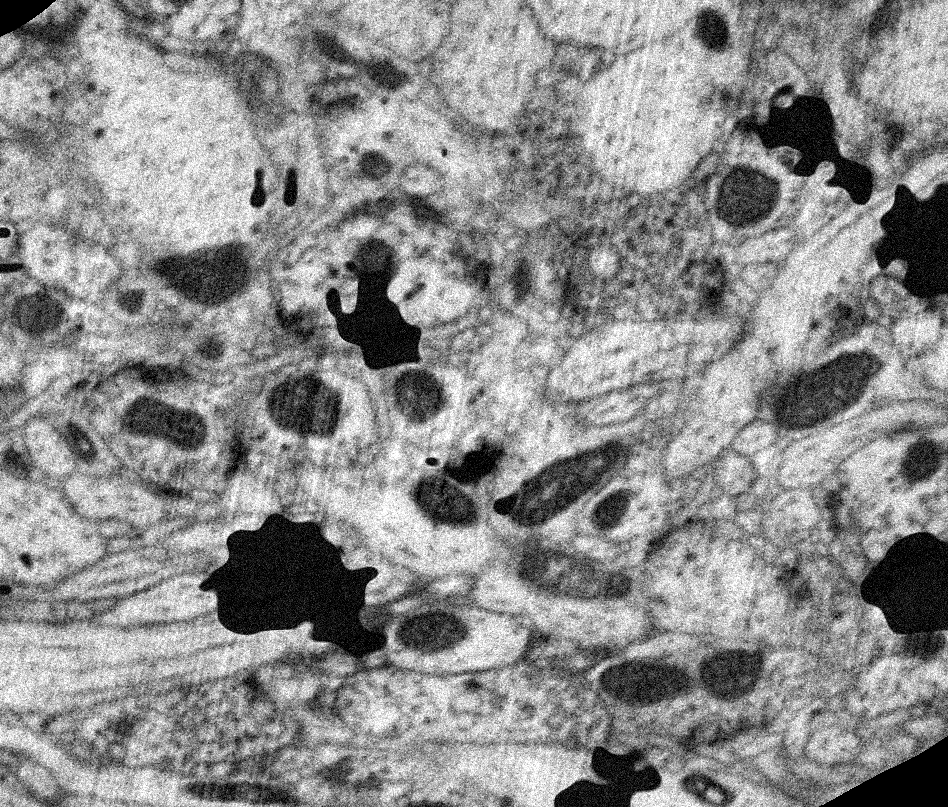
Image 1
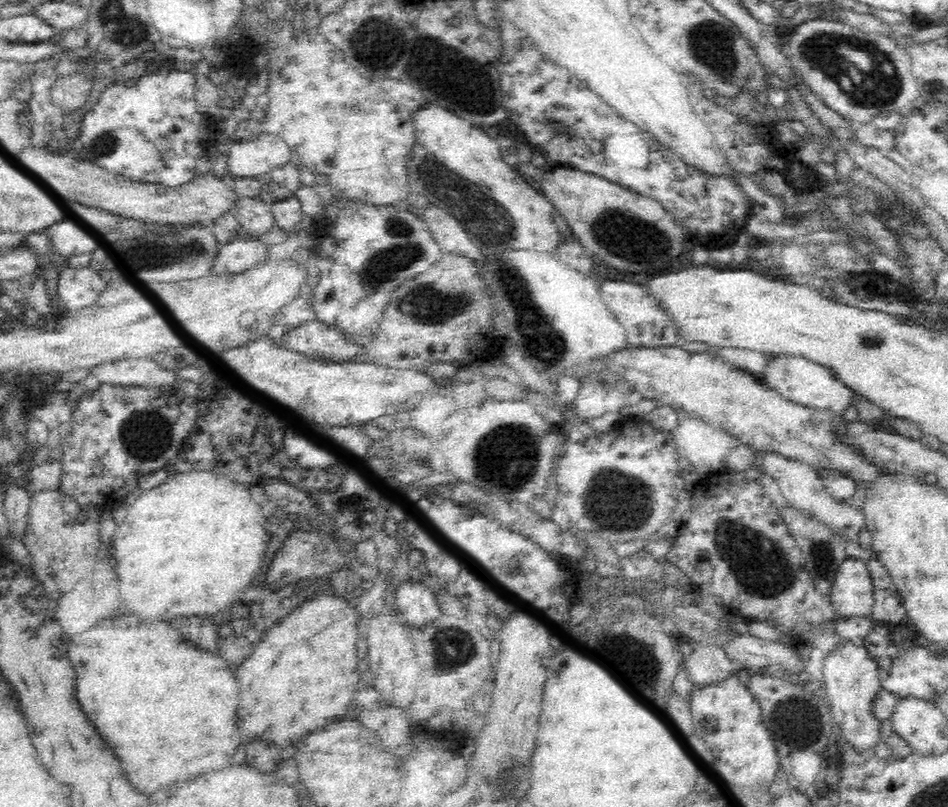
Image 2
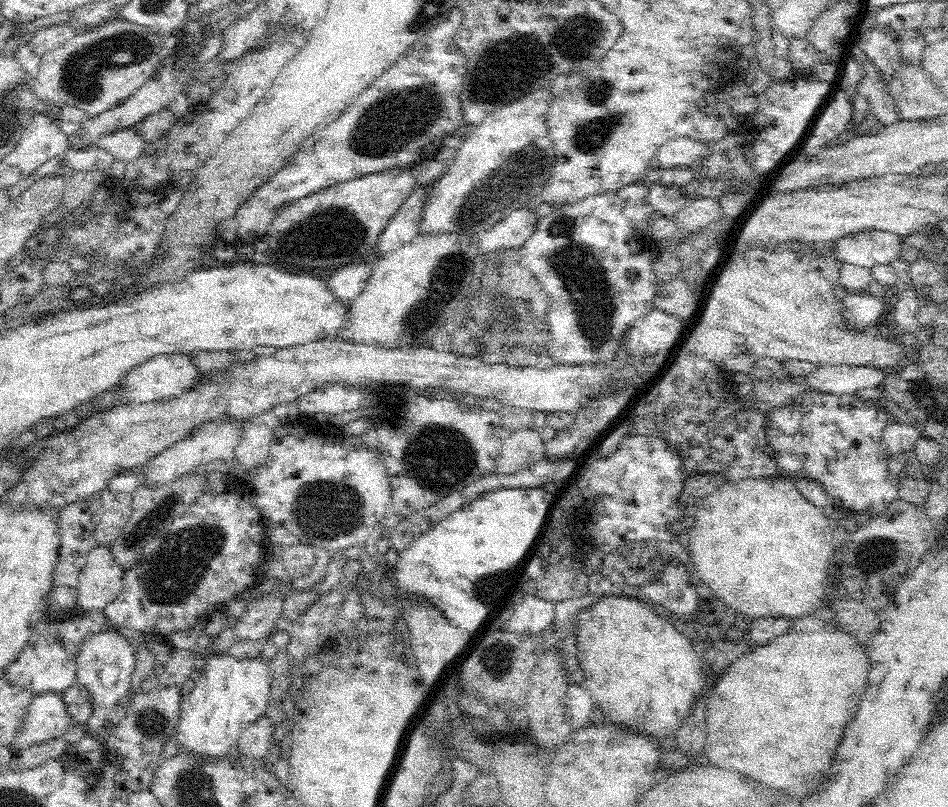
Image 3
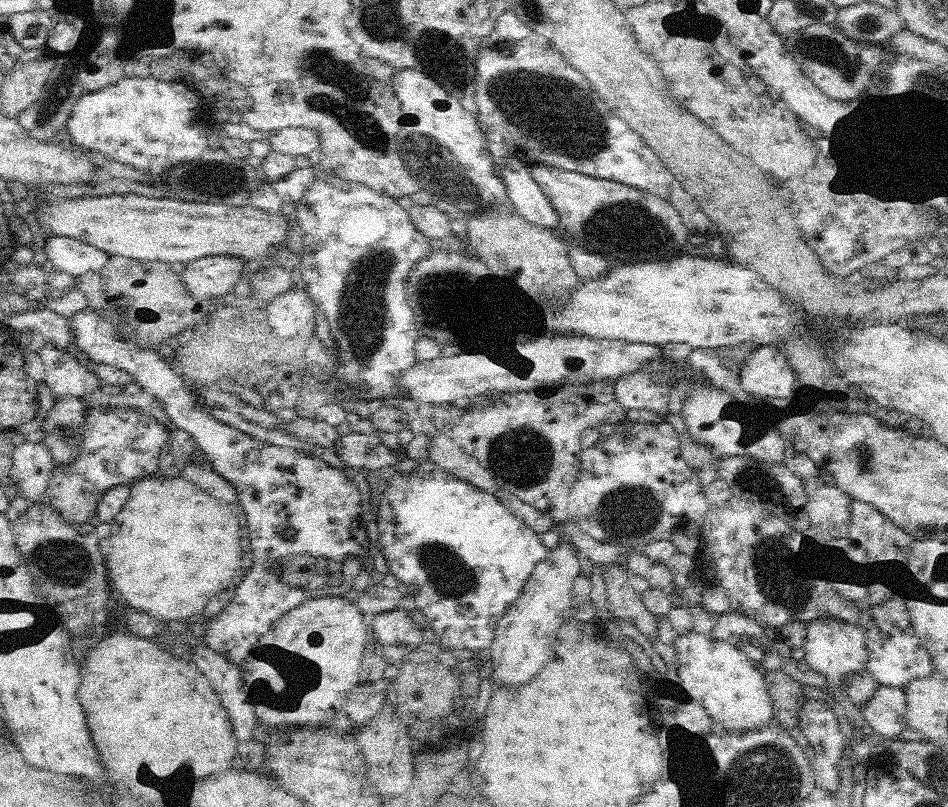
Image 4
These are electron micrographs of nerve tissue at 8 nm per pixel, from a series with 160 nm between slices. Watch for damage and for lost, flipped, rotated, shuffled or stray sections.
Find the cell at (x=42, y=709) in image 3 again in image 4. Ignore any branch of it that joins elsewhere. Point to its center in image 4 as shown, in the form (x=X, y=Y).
(x=887, y=713)

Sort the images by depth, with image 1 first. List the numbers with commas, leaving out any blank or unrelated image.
1, 2, 3, 4

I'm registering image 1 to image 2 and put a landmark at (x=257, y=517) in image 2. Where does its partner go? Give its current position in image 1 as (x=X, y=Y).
(x=607, y=176)

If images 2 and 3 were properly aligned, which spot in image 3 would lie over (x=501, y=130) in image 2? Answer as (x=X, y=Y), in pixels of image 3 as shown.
(x=449, y=129)

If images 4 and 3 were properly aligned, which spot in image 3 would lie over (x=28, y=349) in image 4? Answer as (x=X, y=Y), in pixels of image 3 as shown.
(x=911, y=344)

